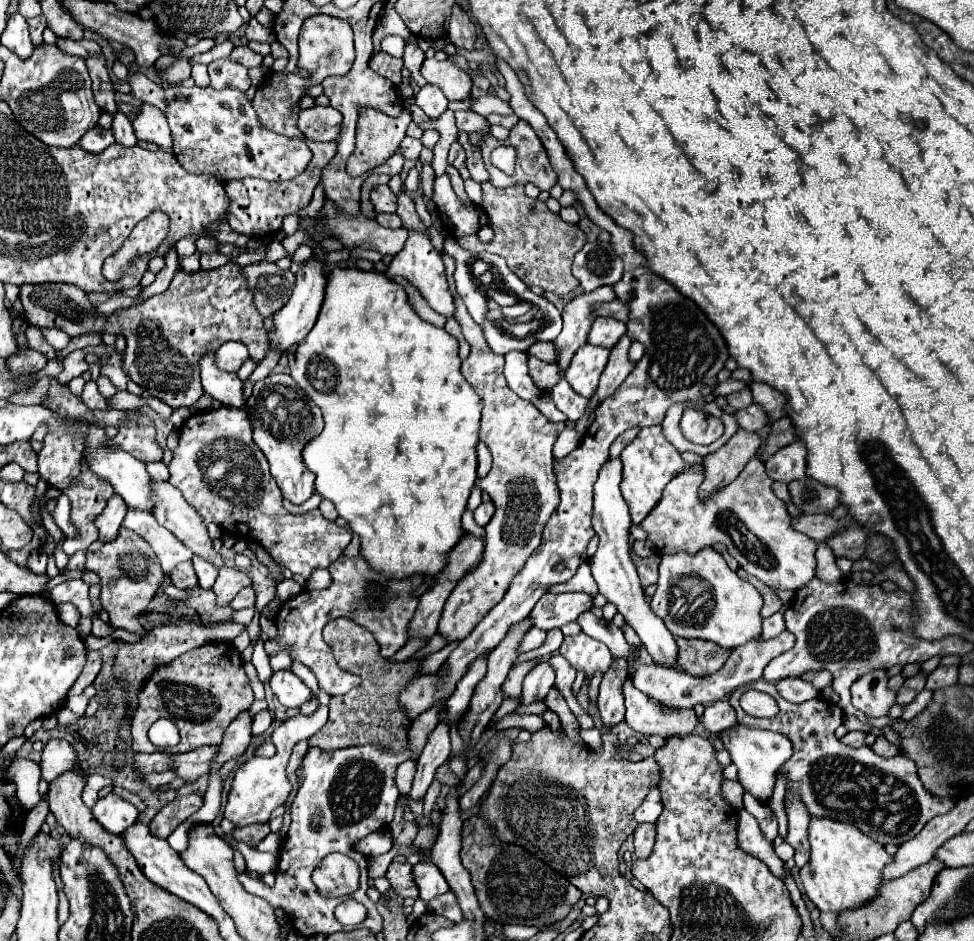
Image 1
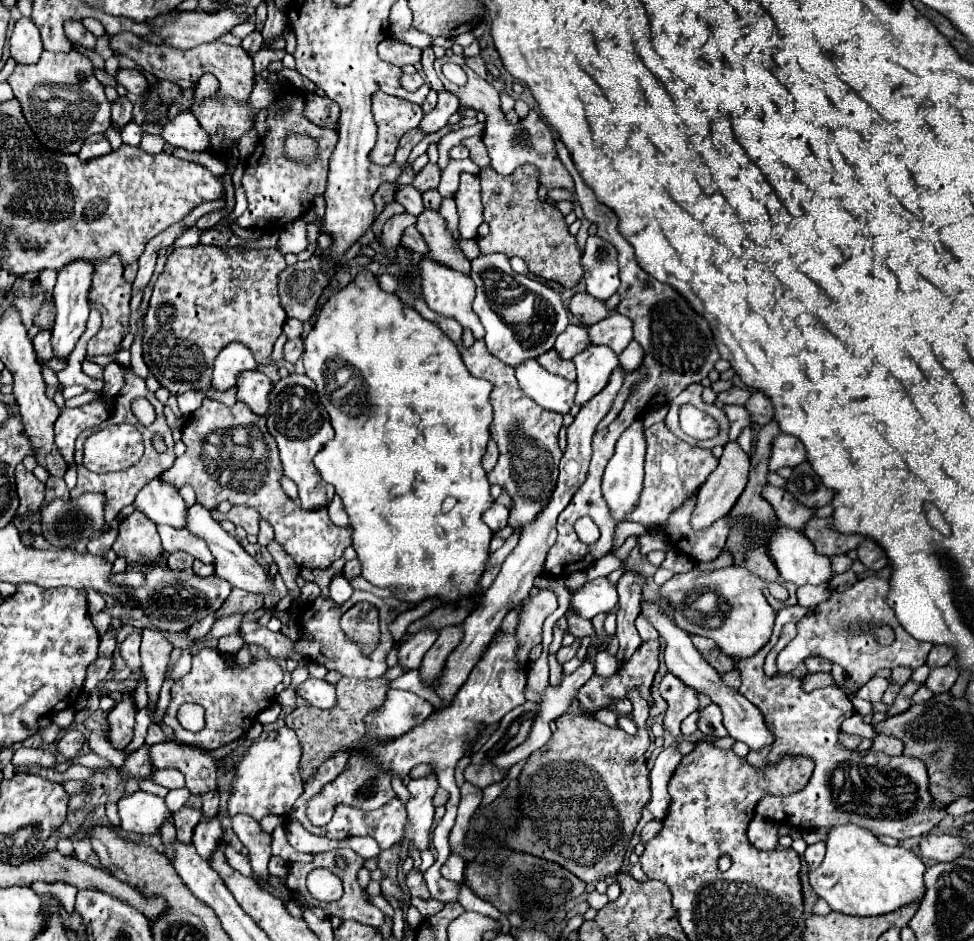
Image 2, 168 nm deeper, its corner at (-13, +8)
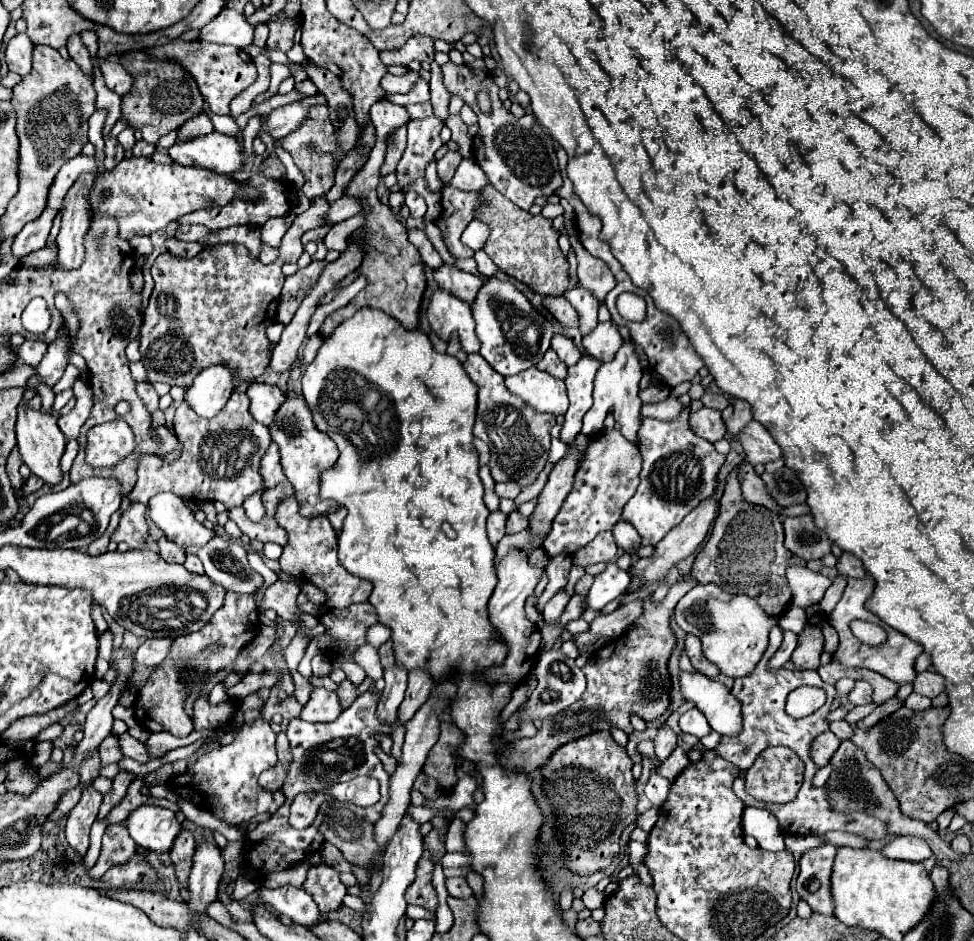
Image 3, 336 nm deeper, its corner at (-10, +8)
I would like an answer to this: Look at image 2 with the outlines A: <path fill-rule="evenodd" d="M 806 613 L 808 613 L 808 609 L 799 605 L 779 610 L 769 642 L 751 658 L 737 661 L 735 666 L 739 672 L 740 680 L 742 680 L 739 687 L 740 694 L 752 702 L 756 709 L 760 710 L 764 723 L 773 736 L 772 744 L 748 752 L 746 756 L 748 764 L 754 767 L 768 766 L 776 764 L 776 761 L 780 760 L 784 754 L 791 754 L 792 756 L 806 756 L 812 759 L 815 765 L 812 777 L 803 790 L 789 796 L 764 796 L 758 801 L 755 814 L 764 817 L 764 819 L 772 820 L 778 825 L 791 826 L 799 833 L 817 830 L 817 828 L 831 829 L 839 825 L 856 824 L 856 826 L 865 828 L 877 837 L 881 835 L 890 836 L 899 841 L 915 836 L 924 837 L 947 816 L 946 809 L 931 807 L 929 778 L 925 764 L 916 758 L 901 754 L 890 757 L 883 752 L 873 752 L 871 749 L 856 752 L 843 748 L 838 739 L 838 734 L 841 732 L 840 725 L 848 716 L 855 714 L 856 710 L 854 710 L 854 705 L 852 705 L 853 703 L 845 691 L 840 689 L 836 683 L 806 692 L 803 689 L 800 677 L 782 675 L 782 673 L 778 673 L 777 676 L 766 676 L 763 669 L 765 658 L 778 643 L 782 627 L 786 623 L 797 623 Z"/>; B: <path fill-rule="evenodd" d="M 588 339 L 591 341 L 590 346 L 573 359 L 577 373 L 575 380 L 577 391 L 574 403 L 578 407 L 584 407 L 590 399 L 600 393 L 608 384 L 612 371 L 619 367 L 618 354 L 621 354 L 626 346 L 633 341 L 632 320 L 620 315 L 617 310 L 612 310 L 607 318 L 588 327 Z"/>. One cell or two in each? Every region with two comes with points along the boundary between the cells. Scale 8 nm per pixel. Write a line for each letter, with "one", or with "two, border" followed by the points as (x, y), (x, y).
A: one
B: two, border (591, 343), (607, 346), (617, 355)

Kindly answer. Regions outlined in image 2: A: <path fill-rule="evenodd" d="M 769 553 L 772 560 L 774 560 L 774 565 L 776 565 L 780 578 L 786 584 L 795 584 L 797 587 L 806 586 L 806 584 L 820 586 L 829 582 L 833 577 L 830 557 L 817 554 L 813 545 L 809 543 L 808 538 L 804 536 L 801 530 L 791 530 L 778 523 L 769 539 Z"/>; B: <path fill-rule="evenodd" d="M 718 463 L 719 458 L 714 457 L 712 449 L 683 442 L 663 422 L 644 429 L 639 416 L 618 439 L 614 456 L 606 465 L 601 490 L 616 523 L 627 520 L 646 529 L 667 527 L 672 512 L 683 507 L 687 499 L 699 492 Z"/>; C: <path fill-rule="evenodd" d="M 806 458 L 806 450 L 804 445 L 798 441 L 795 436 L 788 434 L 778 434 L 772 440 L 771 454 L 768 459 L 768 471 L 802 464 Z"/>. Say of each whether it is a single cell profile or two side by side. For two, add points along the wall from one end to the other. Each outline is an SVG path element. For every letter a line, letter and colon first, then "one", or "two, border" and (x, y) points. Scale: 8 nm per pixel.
A: one
B: two, border (645, 429), (646, 452), (641, 492), (635, 506), (624, 517), (626, 519)
C: one

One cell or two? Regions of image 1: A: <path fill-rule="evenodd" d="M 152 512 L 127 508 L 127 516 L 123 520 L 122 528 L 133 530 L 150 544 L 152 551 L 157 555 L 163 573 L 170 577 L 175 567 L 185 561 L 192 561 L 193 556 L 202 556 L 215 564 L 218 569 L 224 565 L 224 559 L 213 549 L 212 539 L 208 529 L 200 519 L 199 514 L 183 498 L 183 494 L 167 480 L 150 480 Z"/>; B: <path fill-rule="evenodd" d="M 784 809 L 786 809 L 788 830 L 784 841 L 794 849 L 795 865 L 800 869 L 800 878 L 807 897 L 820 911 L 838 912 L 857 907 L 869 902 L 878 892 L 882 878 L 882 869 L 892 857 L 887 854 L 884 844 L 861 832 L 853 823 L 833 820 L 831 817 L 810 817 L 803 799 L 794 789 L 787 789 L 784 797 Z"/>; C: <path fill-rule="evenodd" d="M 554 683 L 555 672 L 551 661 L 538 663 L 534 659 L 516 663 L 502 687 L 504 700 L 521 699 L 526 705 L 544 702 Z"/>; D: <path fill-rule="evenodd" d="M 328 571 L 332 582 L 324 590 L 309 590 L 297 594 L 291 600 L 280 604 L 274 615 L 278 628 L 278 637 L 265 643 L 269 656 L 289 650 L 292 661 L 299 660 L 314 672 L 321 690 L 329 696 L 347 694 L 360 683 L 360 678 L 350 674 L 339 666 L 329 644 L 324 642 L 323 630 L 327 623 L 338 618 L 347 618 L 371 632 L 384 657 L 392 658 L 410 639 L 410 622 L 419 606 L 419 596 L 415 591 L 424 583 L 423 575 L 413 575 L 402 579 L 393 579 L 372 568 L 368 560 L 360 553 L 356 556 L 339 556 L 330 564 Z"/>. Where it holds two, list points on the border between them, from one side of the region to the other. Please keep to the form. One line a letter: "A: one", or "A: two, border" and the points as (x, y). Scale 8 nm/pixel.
A: two, border (152, 512), (157, 521), (170, 530), (193, 555)
B: two, border (811, 818), (807, 828), (809, 856), (808, 860), (799, 868)
C: two, border (538, 663), (523, 678), (521, 698)
D: one

